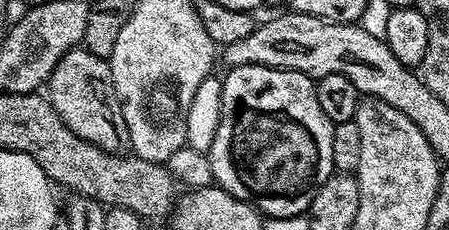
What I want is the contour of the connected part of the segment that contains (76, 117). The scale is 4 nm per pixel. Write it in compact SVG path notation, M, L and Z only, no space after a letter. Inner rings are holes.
M84 47L69 50L59 60L57 67L53 67L51 77L45 86L45 96L57 111L57 115L61 115L61 123L65 123L65 127L69 127L69 131L73 131L73 135L101 147L107 153L123 155L130 150L129 127L125 127L125 115L119 106L119 96L113 83L111 66L106 60L91 54Z

